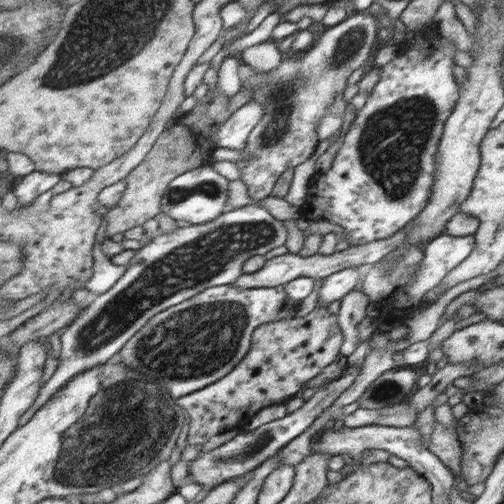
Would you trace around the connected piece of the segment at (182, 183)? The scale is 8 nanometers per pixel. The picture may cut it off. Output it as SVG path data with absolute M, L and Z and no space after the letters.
M211 165L193 169L172 180L162 199L162 214L174 219L178 225L198 225L213 222L227 211L229 200L229 181L221 176Z

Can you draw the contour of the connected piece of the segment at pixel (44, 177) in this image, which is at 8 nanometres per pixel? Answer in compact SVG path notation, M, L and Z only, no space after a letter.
M34 169L14 183L13 193L17 196L19 207L27 207L38 196L52 188L62 180L61 175L49 174Z

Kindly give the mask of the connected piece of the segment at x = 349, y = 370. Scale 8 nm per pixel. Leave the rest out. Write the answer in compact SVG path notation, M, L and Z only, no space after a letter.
M347 364L339 378L331 381L323 389L317 391L317 394L314 394L302 407L289 413L285 418L268 422L252 431L239 432L233 439L223 445L219 445L218 448L201 453L189 464L188 477L190 477L193 483L217 487L228 482L231 478L237 478L238 476L243 476L243 474L251 475L252 472L259 469L266 461L281 452L291 440L295 440L297 436L301 436L317 420L317 417L324 410L327 410L349 388L349 385L353 382L355 376L357 376L359 369L360 367Z

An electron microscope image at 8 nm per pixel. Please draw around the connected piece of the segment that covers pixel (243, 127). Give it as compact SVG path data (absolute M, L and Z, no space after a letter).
M248 102L233 116L222 124L217 130L216 135L212 136L217 146L226 149L234 149L236 152L243 151L246 147L251 131L255 128L257 115L261 114L265 107Z

